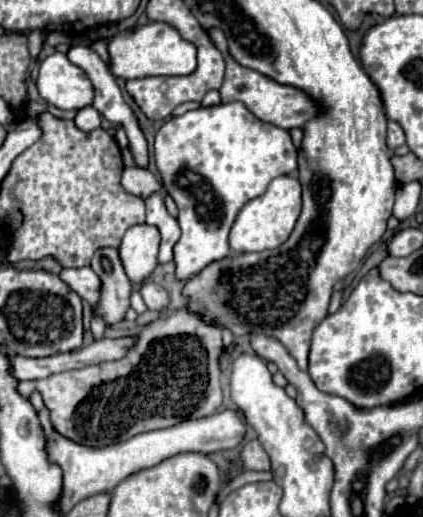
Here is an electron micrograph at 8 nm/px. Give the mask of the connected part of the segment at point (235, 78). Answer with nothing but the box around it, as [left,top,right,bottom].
[210,29,318,129]

